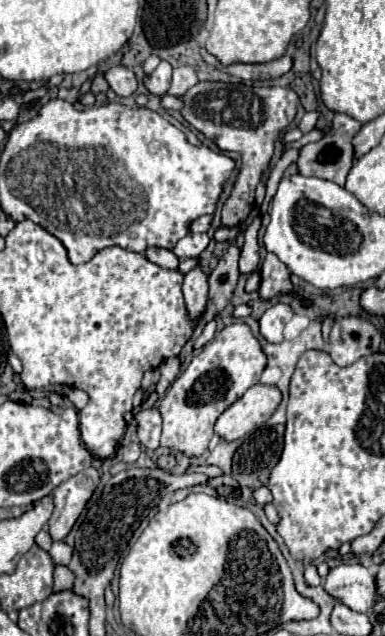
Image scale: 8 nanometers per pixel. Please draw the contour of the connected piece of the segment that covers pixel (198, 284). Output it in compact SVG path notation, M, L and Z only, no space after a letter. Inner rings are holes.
M195 265L189 273L185 273L183 295L189 309L189 317L197 319L207 305L207 275L203 273L201 265Z

